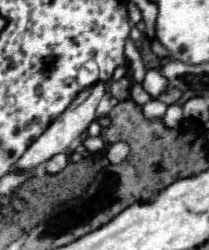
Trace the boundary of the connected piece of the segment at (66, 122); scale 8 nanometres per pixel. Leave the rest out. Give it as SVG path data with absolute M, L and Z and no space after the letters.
M96 82L96 84L88 86L86 90L82 90L82 94L78 94L78 98L74 98L74 102L48 126L48 130L30 144L30 148L26 150L26 154L18 160L16 168L20 168L20 170L32 170L32 168L44 164L54 154L60 154L62 150L68 150L74 144L74 140L82 132L86 132L88 124L96 118L96 108L98 108L98 104L100 104L100 100L102 100L104 94L106 94L106 82Z

